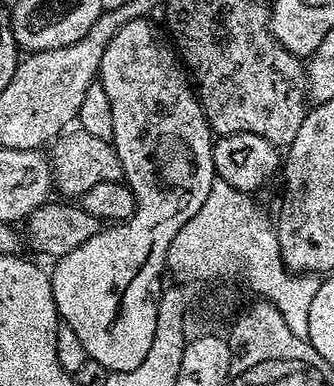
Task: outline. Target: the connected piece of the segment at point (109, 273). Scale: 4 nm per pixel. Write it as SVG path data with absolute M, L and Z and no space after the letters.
M137 18L134 22L127 23L121 28L116 36L107 44L103 54L99 80L105 86L107 96L111 100L111 120L113 121L113 147L117 150L118 158L128 160L128 158L158 158L158 162L145 162L141 170L137 170L131 179L133 193L135 195L135 209L132 218L127 224L113 224L108 228L103 228L91 240L79 244L75 252L67 252L67 256L56 259L54 270L51 270L51 281L53 284L53 299L57 305L57 312L60 321L66 326L70 326L75 331L75 336L87 348L89 356L99 364L103 364L108 370L130 370L136 368L143 361L143 356L147 356L147 348L151 348L151 340L155 336L157 327L157 302L161 298L163 281L161 282L161 273L166 273L165 257L167 256L168 245L175 239L175 234L203 207L203 202L207 199L207 194L211 190L215 175L212 164L212 150L215 141L215 135L209 129L209 121L205 119L205 113L201 107L200 101L175 53L174 47L167 41L166 35L156 30L151 24L152 21L144 18Z

